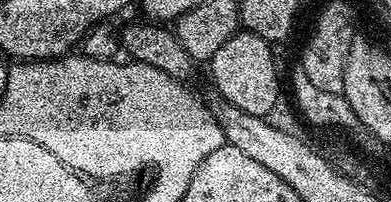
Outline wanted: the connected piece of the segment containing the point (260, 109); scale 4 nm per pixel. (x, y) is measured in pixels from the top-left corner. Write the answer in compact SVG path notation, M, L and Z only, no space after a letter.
M247 30L237 31L218 49L210 61L212 80L216 83L218 96L228 100L239 110L261 117L267 117L277 107L282 77L274 70L271 57L272 44Z

